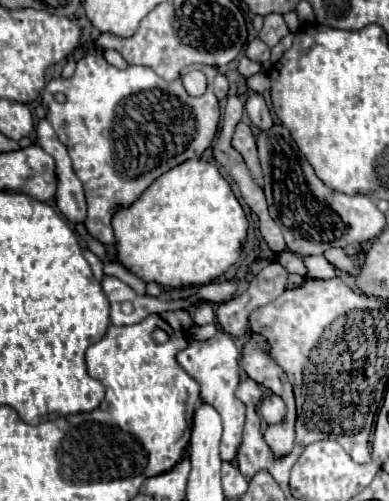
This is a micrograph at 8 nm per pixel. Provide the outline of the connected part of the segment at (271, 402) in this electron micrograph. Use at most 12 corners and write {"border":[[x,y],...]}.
{"border":[[272,394],[262,400],[260,416],[278,424],[286,416],[286,404]]}

